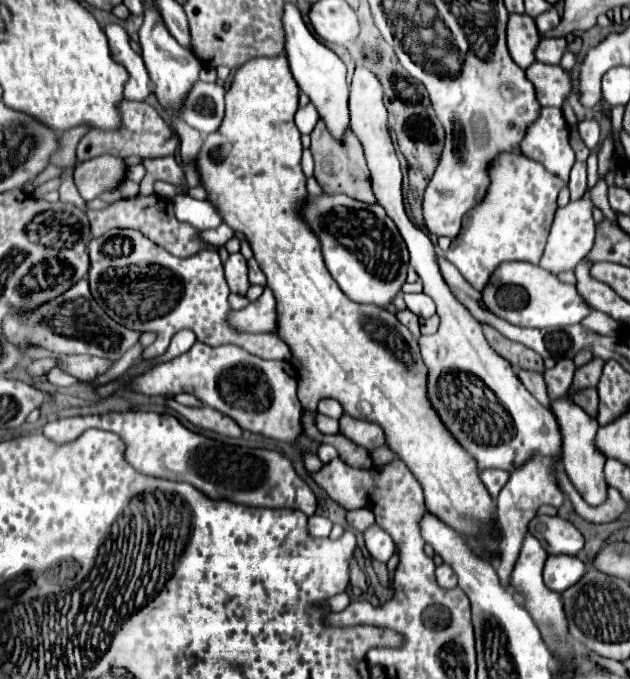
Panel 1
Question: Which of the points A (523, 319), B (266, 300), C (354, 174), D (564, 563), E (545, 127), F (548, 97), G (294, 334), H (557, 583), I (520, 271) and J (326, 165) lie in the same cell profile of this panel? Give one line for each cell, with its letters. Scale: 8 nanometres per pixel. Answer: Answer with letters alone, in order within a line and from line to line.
A I
B
C J
D H
E
F
G

